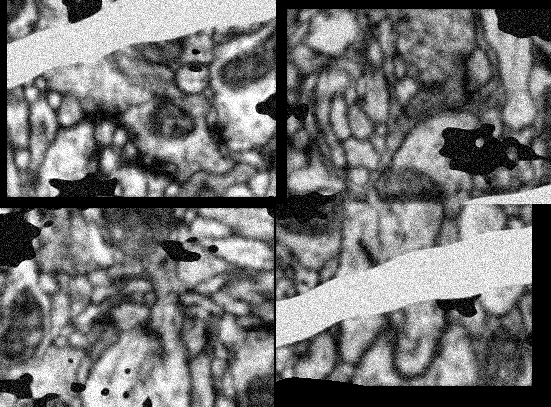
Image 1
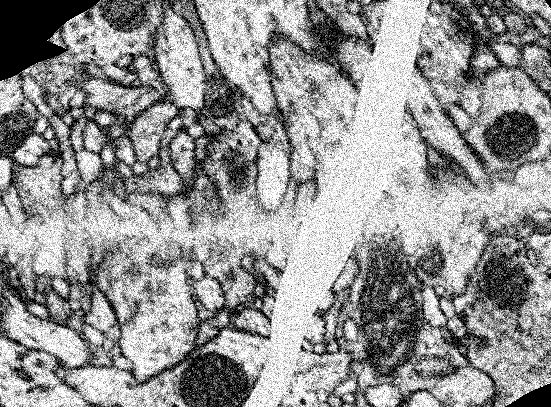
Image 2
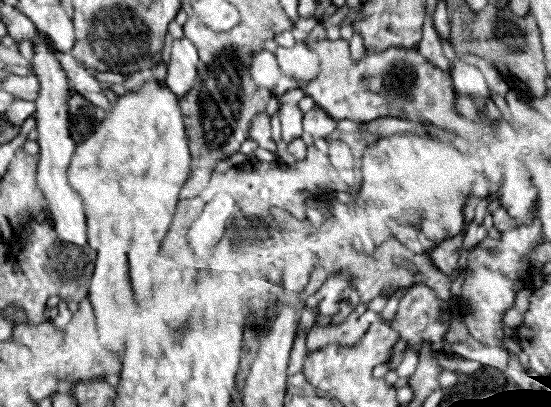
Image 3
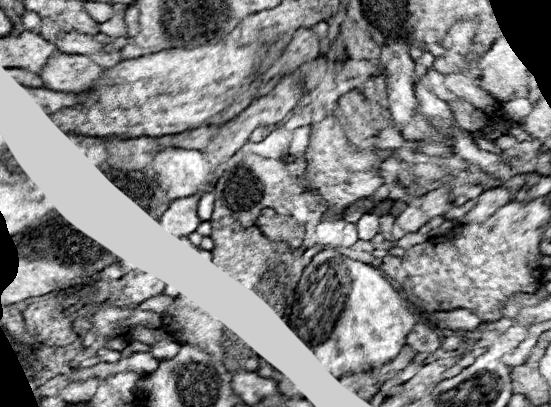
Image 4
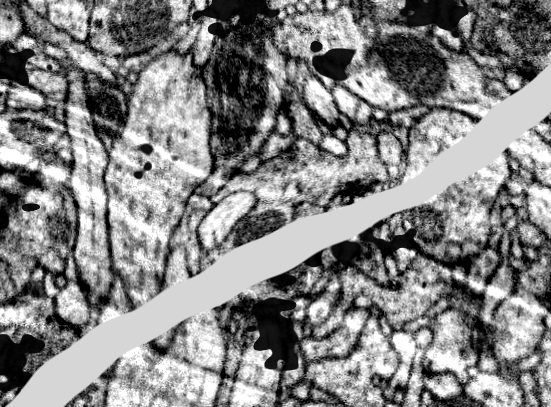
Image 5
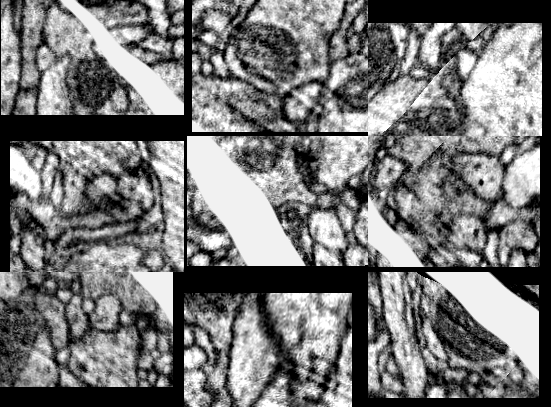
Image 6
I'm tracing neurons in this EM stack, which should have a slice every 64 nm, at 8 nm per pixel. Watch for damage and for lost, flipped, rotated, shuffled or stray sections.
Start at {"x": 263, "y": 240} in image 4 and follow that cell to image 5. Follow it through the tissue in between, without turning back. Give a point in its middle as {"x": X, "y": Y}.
{"x": 425, "y": 281}

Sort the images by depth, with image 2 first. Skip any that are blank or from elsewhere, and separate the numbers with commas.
2, 5, 3, 6, 1, 4

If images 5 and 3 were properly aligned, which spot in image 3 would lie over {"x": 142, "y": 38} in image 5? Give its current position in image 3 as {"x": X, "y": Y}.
{"x": 121, "y": 55}

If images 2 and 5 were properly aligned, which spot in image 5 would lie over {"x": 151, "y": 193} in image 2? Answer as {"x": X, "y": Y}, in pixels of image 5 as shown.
{"x": 374, "y": 278}

